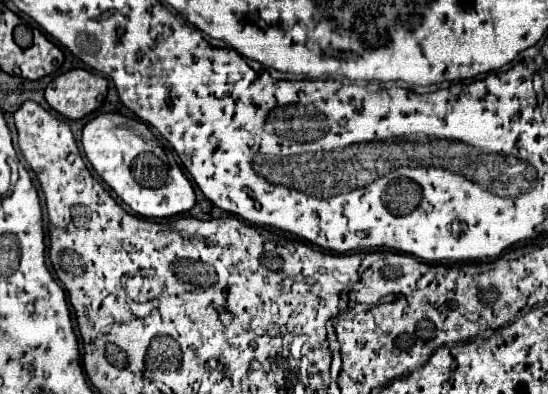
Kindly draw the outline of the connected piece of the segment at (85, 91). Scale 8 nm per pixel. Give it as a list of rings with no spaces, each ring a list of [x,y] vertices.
[[[71,69],[55,77],[45,89],[45,101],[65,119],[81,119],[95,111],[107,95],[107,79],[85,71]]]

